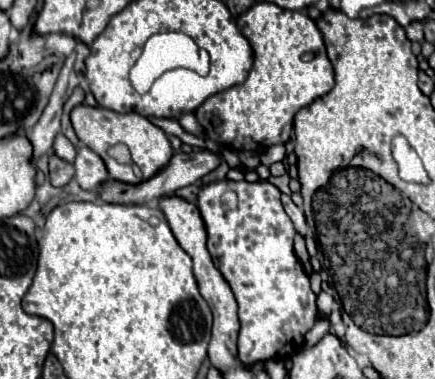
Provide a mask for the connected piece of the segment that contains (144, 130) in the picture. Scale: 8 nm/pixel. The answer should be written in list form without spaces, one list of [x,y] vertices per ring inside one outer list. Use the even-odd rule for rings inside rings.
[[[86,104],[76,106],[70,114],[72,126],[76,130],[76,136],[90,148],[94,150],[106,164],[110,178],[118,180],[118,182],[126,182],[126,184],[140,184],[144,180],[150,180],[152,176],[156,176],[172,158],[174,148],[168,142],[168,136],[154,126],[148,118],[130,112],[130,114],[118,114],[118,112],[110,112],[106,108],[90,108]],[[114,144],[126,144],[130,148],[130,160],[136,164],[136,168],[140,170],[138,174],[134,172],[134,168],[130,164],[118,164],[112,156],[108,156],[108,148],[112,148]]]

